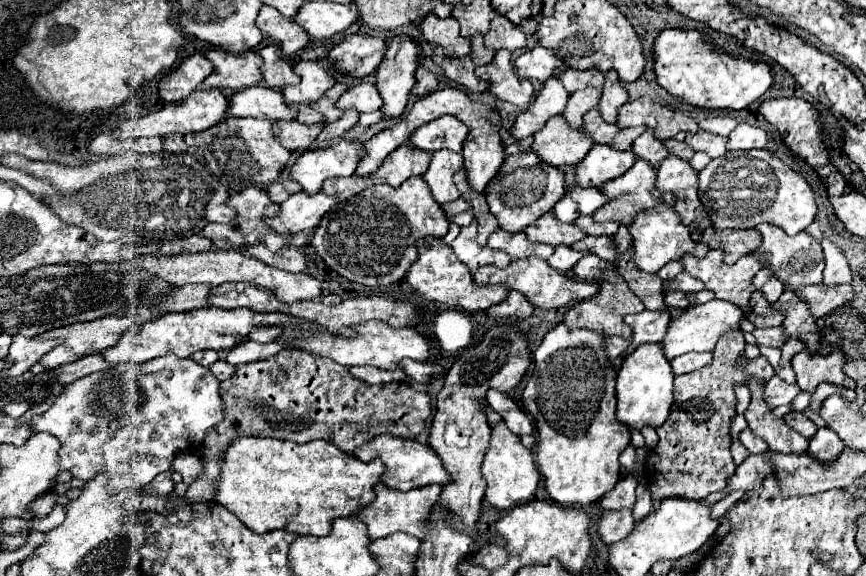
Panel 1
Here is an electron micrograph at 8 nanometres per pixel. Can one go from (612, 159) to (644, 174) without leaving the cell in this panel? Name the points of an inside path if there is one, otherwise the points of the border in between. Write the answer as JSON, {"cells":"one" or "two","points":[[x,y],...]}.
{"cells":"two","points":[[601,188],[606,182],[612,181],[613,179],[616,179],[617,177],[621,177],[621,175],[624,175],[636,163],[636,160]]}

